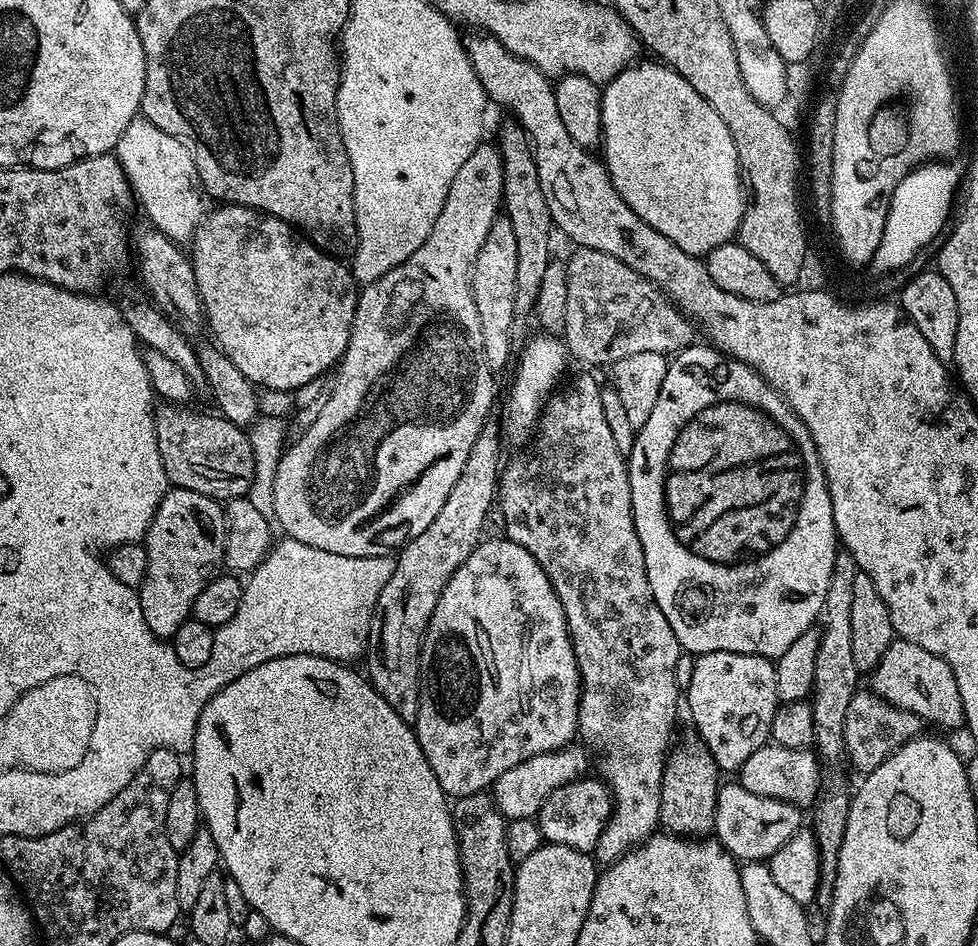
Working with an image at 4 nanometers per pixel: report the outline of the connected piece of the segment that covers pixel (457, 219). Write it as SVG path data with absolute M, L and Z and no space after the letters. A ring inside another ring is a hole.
M482 142L462 162L458 174L454 174L454 182L450 186L450 194L446 194L446 202L442 206L442 214L434 222L434 230L394 270L382 274L382 278L373 280L363 285L356 302L356 317L352 323L350 342L346 346L344 355L335 369L336 381L332 384L332 393L327 393L326 399L319 405L316 417L312 425L297 438L289 443L284 449L282 458L278 462L278 470L274 474L274 514L275 523L285 537L298 542L306 542L306 546L318 546L318 550L330 550L330 554L346 554L347 556L392 556L397 550L405 548L411 540L438 515L438 510L450 494L454 482L458 482L458 474L462 474L462 466L466 458L470 458L470 449L474 442L478 442L478 434L482 426L490 418L488 412L492 408L492 402L496 398L496 384L492 381L493 369L488 367L484 357L482 346L482 322L478 318L478 306L474 306L474 294L472 293L472 266L482 250L482 242L486 242L486 234L490 234L490 226L501 215L502 201L504 198L504 183L502 182L502 158L495 143ZM412 484L413 508L388 508L388 503L399 494L403 488Z

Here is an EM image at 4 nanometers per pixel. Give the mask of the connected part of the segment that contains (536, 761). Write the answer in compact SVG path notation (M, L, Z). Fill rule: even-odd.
M576 747L559 748L556 752L526 758L521 764L506 770L506 774L496 779L496 783L490 789L490 795L496 802L497 810L504 815L505 821L539 817L540 808L546 802L546 798L550 798L550 794L554 794L558 786L566 786L571 780L579 780L587 773L584 771L588 768L589 753L583 747Z

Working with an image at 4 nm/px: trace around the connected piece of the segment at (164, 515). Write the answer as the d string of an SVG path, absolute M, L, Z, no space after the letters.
M169 487L142 541L146 550L146 574L138 589L142 618L146 618L146 626L150 626L152 633L160 640L171 641L178 626L191 617L194 598L198 598L198 594L202 594L202 590L206 590L208 583L221 571L225 531L226 512L221 501L211 500L194 490Z

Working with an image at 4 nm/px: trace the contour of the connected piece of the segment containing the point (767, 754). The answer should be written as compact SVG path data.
M769 742L754 750L750 758L746 758L738 773L738 783L750 794L758 794L762 798L784 800L787 804L797 806L811 806L820 795L822 764L815 751L808 748L787 748Z

